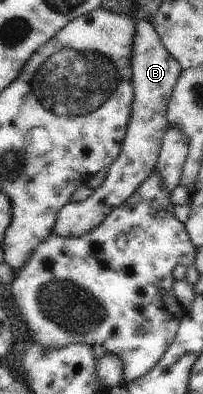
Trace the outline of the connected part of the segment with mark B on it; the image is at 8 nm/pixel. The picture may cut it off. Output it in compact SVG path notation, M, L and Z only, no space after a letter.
M139 17L135 23L131 57L131 82L134 90L130 121L120 153L107 167L107 174L90 197L68 202L58 213L53 232L63 238L79 238L96 229L157 167L166 129L168 104L182 73L181 65L168 53L149 18Z

